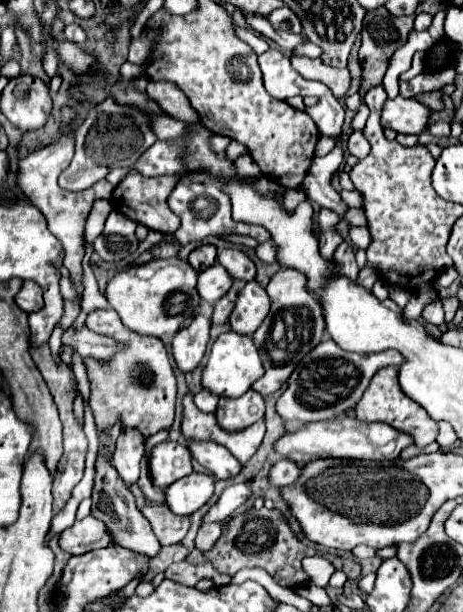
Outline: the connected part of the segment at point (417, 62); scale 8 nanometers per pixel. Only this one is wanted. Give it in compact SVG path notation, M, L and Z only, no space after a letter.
M419 51L416 52L412 58L412 63L411 67L409 68L409 72L403 72L400 76L400 80L403 81L409 81L418 74L422 73L423 71L423 60L426 57L426 52L425 51Z

